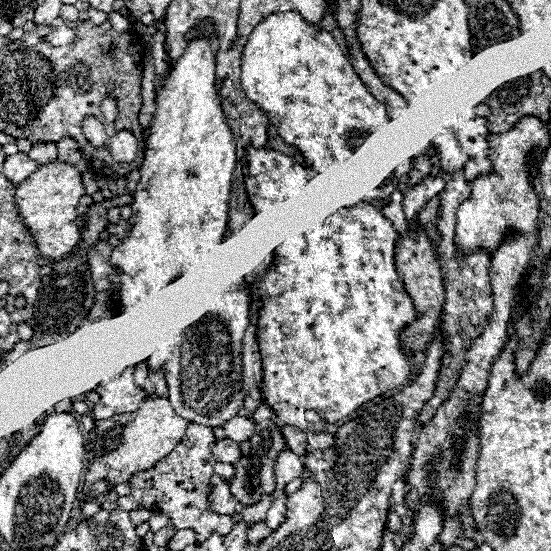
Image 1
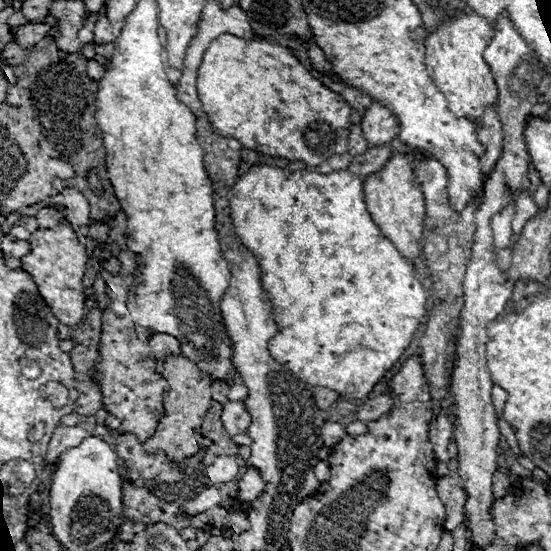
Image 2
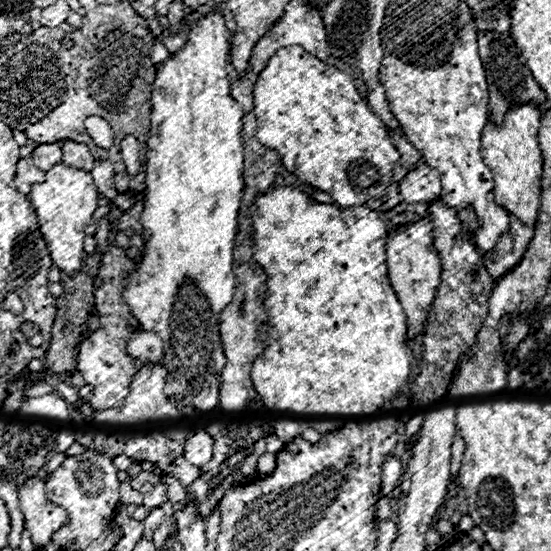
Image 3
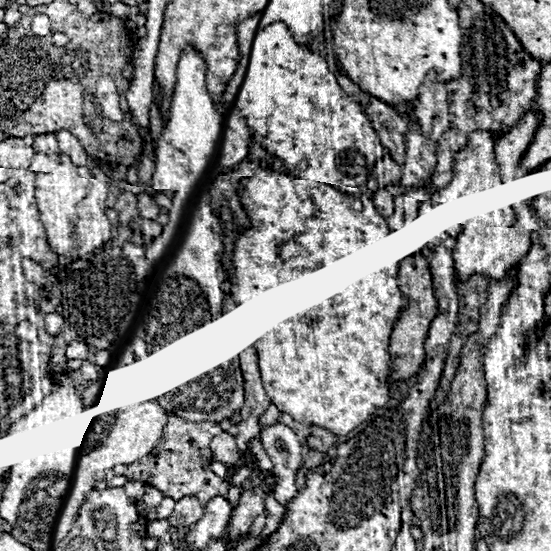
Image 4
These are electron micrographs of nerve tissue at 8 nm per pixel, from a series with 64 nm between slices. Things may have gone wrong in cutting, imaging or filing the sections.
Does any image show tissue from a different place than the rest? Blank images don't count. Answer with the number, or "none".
none

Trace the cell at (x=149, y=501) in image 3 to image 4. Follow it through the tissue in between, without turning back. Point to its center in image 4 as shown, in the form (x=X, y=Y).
(x=189, y=511)

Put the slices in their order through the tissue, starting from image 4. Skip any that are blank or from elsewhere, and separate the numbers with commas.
4, 1, 3, 2

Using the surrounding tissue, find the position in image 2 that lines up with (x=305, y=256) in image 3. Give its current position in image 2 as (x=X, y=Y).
(x=291, y=228)

